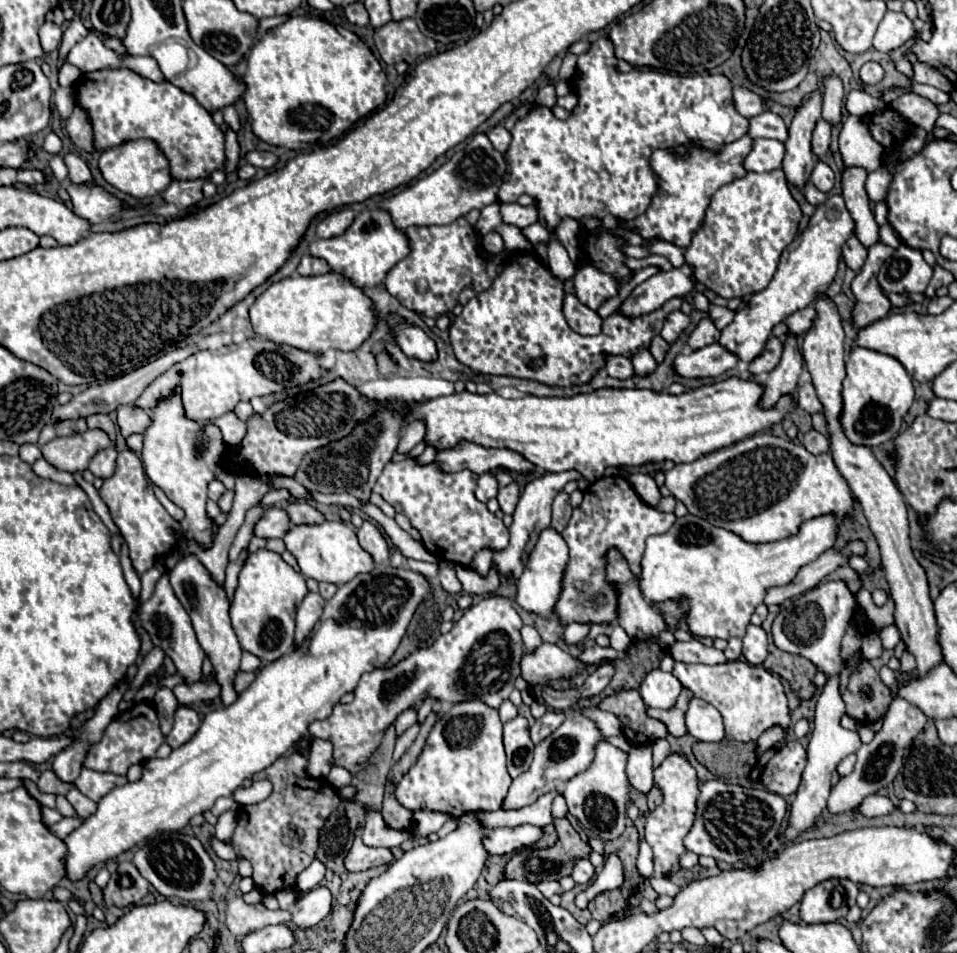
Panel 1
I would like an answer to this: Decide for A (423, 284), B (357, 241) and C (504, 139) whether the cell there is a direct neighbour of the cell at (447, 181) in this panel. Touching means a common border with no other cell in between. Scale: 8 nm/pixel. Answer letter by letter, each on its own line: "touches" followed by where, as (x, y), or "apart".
A: touches (434, 224)
B: touches (391, 218)
C: touches (493, 145)

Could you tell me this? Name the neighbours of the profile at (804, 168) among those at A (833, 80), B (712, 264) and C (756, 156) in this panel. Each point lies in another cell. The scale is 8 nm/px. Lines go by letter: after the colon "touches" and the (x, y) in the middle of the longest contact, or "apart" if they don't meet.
A: touches (821, 100)
B: touches (785, 175)
C: touches (784, 155)

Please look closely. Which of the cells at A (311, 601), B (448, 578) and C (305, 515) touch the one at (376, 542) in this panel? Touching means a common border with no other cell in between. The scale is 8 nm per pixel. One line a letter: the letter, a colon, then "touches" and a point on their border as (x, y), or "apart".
A: apart
B: apart
C: apart

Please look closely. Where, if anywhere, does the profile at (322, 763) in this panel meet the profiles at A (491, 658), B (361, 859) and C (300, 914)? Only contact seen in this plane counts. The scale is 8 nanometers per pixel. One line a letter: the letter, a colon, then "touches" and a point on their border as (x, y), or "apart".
A: touches (329, 742)
B: apart
C: apart

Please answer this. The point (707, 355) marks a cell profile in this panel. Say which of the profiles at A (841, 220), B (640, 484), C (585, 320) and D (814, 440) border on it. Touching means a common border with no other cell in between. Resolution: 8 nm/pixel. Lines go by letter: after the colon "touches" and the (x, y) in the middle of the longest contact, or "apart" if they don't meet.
A: touches (729, 350)
B: apart
C: apart
D: apart

